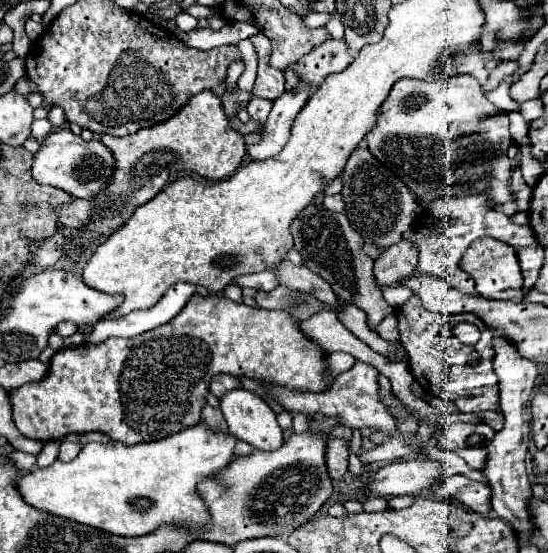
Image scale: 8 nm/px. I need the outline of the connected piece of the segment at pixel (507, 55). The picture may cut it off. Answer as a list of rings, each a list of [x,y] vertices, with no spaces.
[[[502,41],[502,45],[494,47],[494,55],[500,59],[518,59],[522,47],[520,43],[510,43],[510,41]]]

